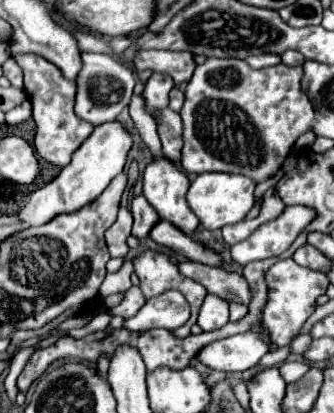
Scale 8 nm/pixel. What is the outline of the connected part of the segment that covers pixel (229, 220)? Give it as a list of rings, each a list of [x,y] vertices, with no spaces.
[[[202,173],[198,175],[186,195],[186,201],[192,213],[200,219],[200,225],[208,231],[222,229],[226,225],[234,225],[242,221],[254,205],[254,181],[246,179],[244,175],[230,175],[230,173]]]

